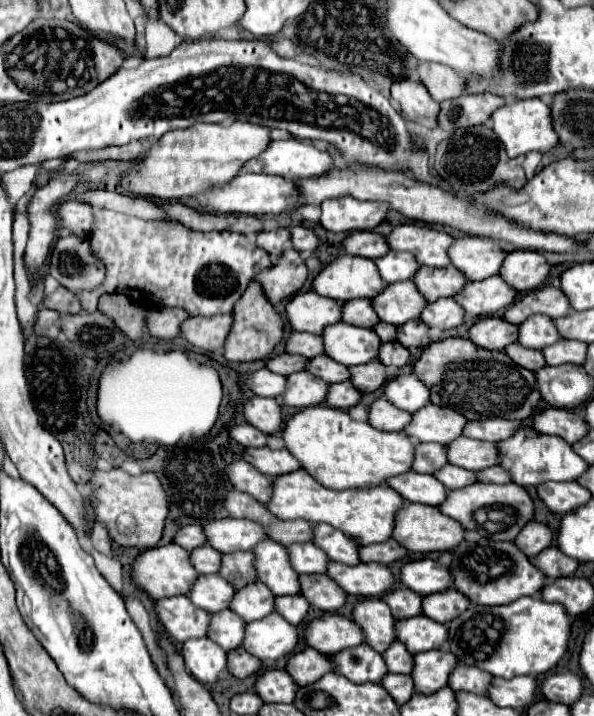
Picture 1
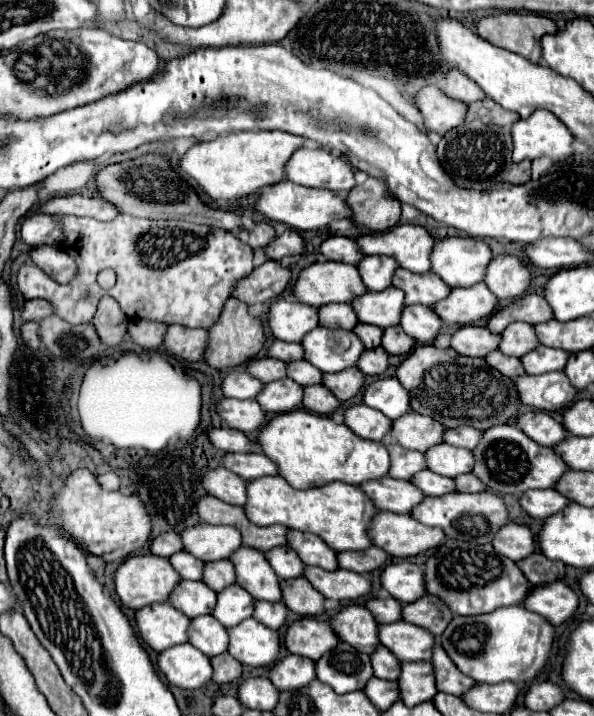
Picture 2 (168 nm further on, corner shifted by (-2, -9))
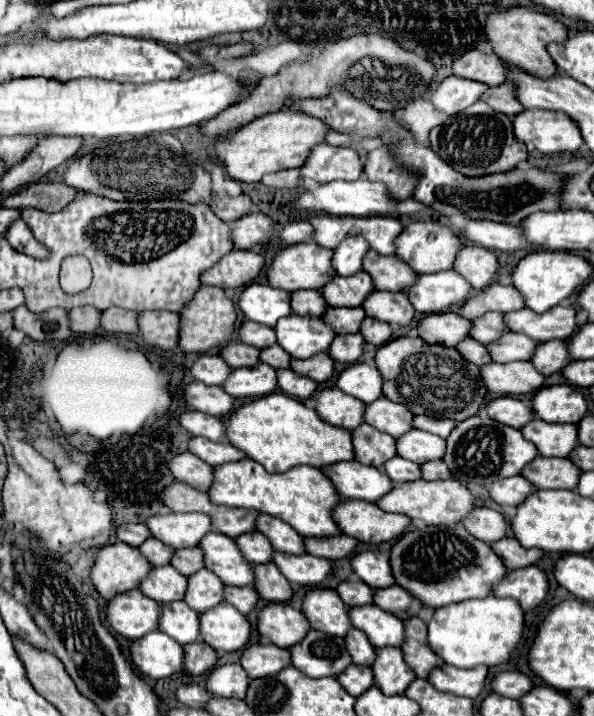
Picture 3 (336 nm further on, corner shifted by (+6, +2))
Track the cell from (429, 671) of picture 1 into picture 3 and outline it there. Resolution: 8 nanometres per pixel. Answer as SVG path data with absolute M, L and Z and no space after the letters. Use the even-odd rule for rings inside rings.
M398 647L376 649L376 661L372 663L374 683L380 687L384 695L400 695L404 689L416 679L412 669L402 659L402 651Z

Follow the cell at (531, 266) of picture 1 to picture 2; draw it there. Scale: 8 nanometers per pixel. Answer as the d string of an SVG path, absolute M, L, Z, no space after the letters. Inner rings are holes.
M496 256L486 270L484 282L500 300L516 300L528 292L532 274L522 258Z

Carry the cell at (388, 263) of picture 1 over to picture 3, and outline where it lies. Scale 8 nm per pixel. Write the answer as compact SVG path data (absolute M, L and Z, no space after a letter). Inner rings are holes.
M348 237L336 245L332 255L332 267L338 275L354 275L362 271L362 257L368 251L368 243L362 237Z

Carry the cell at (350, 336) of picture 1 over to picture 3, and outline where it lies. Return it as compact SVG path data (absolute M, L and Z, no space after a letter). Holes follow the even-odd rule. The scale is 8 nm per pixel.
M282 317L276 325L278 345L294 359L308 359L320 351L326 351L336 337L320 317Z

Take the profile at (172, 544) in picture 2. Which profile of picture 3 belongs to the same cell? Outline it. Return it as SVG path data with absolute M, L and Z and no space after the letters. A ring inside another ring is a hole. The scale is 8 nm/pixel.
M120 525L116 527L116 537L118 541L124 541L126 545L138 547L148 539L150 531L144 529L144 525Z

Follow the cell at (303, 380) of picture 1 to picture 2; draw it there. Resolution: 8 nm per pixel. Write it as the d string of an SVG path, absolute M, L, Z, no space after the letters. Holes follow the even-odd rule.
M284 378L284 380L268 382L256 400L266 412L282 414L282 412L304 408L302 398L304 398L304 388L298 386L292 378Z

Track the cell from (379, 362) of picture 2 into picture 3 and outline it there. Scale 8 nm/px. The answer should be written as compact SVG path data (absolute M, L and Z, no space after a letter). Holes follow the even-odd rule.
M350 333L350 335L336 335L336 341L328 347L328 355L338 361L338 363L356 363L358 357L362 355L362 345L364 337L360 333Z

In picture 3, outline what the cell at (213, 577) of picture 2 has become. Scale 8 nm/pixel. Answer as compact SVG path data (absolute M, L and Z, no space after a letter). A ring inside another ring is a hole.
M192 547L192 549L176 549L174 555L172 555L172 559L170 559L170 565L188 577L188 575L192 575L198 569L204 567L202 551L198 547Z

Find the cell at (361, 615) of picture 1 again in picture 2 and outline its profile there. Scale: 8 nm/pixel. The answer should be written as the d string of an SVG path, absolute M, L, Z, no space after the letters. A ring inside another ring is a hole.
M350 604L350 606L342 608L334 616L332 628L340 636L342 642L348 642L358 652L372 654L376 650L376 646L380 646L380 638L378 638L380 624L360 604Z

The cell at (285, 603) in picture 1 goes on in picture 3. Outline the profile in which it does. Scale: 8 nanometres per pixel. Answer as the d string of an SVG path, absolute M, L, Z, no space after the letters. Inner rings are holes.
M252 585L250 587L224 587L224 601L246 615L256 607L258 593Z

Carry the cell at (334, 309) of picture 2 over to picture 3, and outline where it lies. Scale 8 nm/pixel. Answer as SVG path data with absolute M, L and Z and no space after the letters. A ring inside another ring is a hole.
M296 291L290 295L292 299L292 313L296 315L310 315L320 317L326 311L324 297L320 291Z

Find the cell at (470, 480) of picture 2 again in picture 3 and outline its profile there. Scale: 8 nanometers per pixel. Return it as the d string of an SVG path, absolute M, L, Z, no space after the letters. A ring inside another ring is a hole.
M426 461L422 465L422 479L432 481L432 479L448 479L450 471L444 461Z

